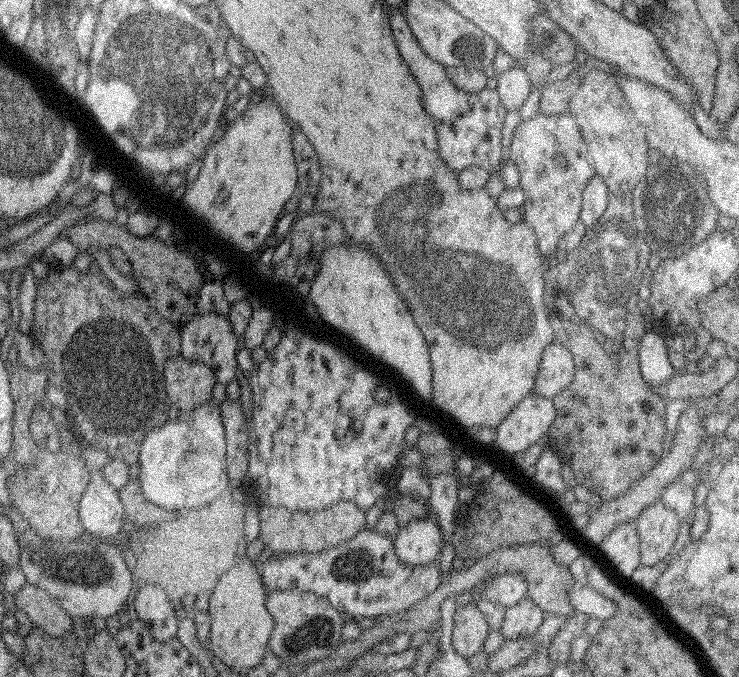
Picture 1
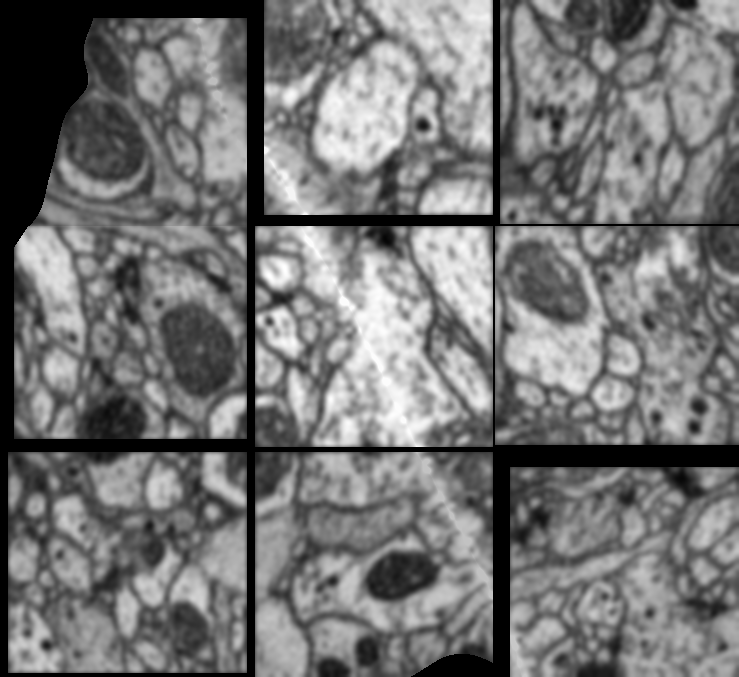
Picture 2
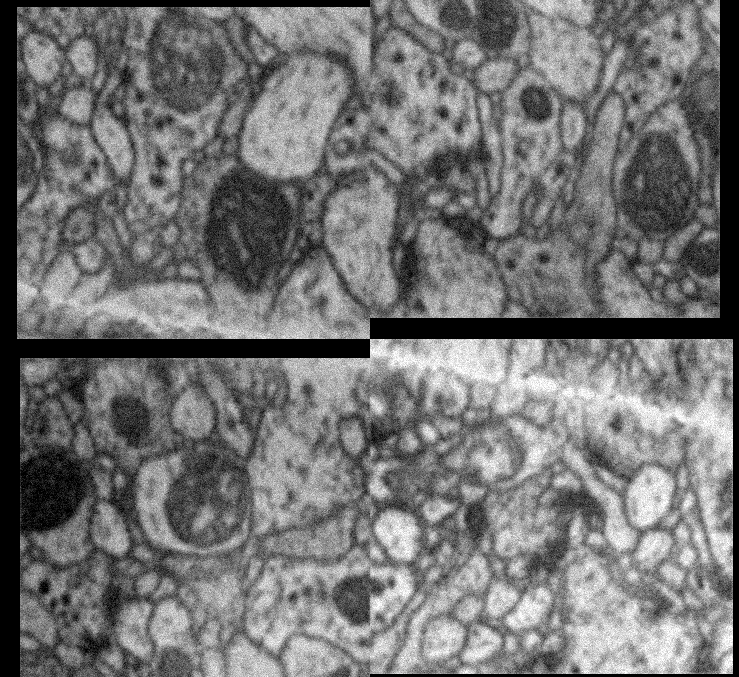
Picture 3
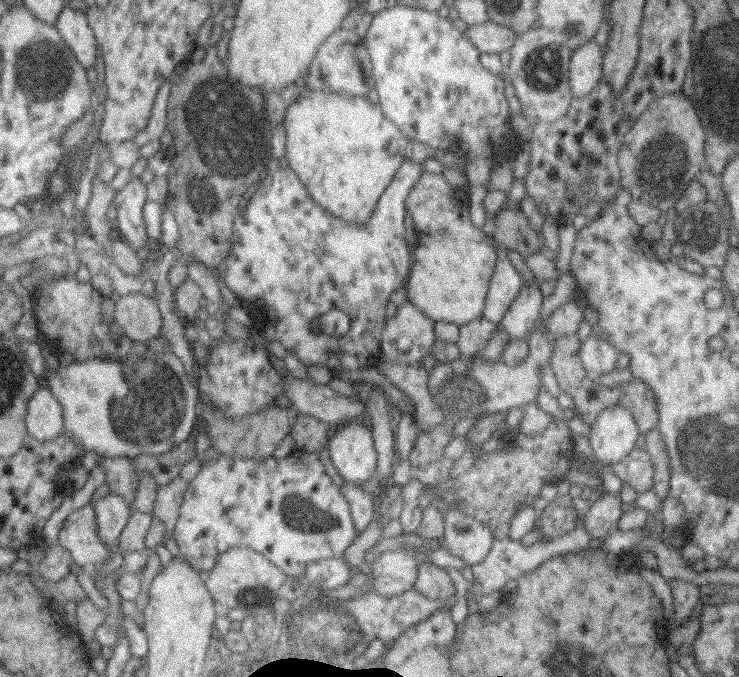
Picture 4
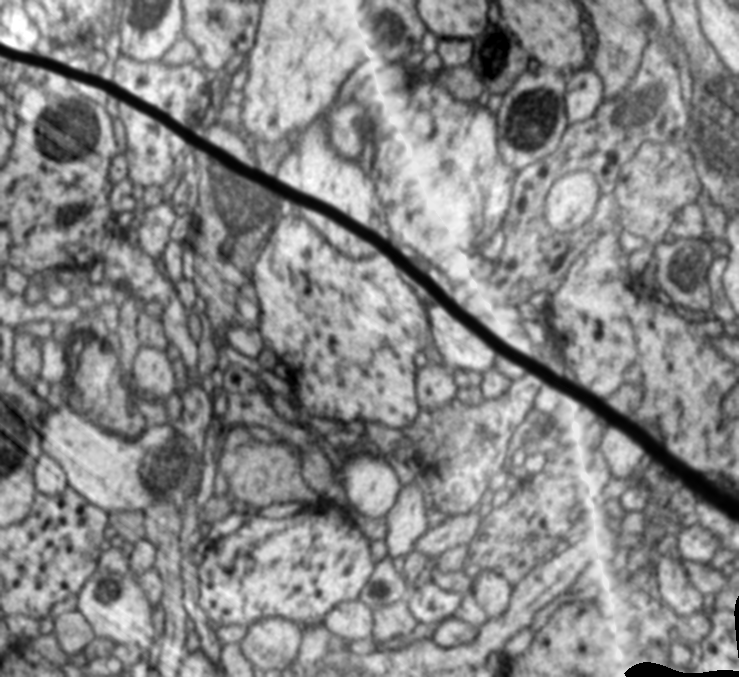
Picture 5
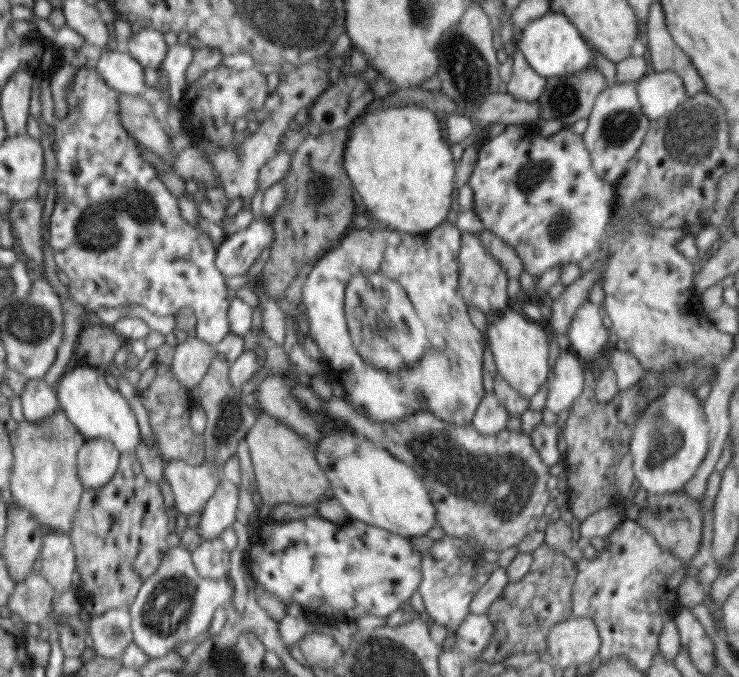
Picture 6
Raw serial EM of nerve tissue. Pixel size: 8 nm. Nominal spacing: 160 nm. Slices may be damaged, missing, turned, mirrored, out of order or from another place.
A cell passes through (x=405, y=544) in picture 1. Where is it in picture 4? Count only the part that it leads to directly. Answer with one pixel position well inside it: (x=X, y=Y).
(x=353, y=451)

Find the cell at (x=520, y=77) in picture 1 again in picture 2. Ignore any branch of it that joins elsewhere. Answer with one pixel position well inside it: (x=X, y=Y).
(x=602, y=53)

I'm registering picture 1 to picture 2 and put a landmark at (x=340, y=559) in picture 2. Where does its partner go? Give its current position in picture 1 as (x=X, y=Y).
(x=290, y=547)

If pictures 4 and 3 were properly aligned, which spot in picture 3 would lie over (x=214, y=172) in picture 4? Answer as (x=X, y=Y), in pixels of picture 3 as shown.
(x=245, y=251)

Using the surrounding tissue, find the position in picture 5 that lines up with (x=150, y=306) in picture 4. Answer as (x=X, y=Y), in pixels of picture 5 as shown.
(x=169, y=363)

